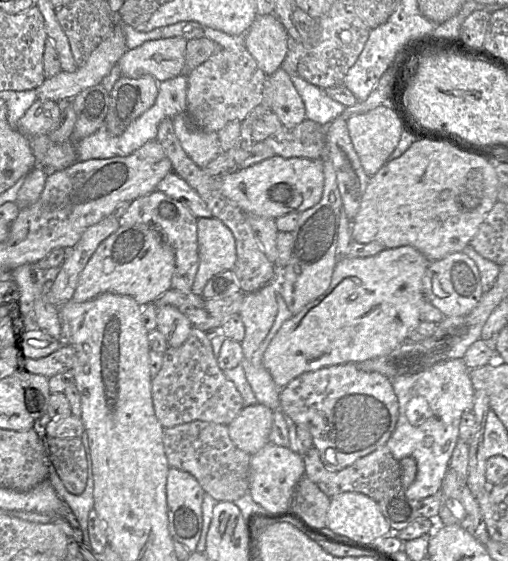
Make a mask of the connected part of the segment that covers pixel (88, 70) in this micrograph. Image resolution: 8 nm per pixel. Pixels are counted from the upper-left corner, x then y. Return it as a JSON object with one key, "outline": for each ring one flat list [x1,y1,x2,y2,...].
{"outline":[[114,24,109,36,91,53,84,65,74,72,61,71,51,78,46,78,35,89,37,100,72,100,83,90,99,85,126,50,124,33]]}

